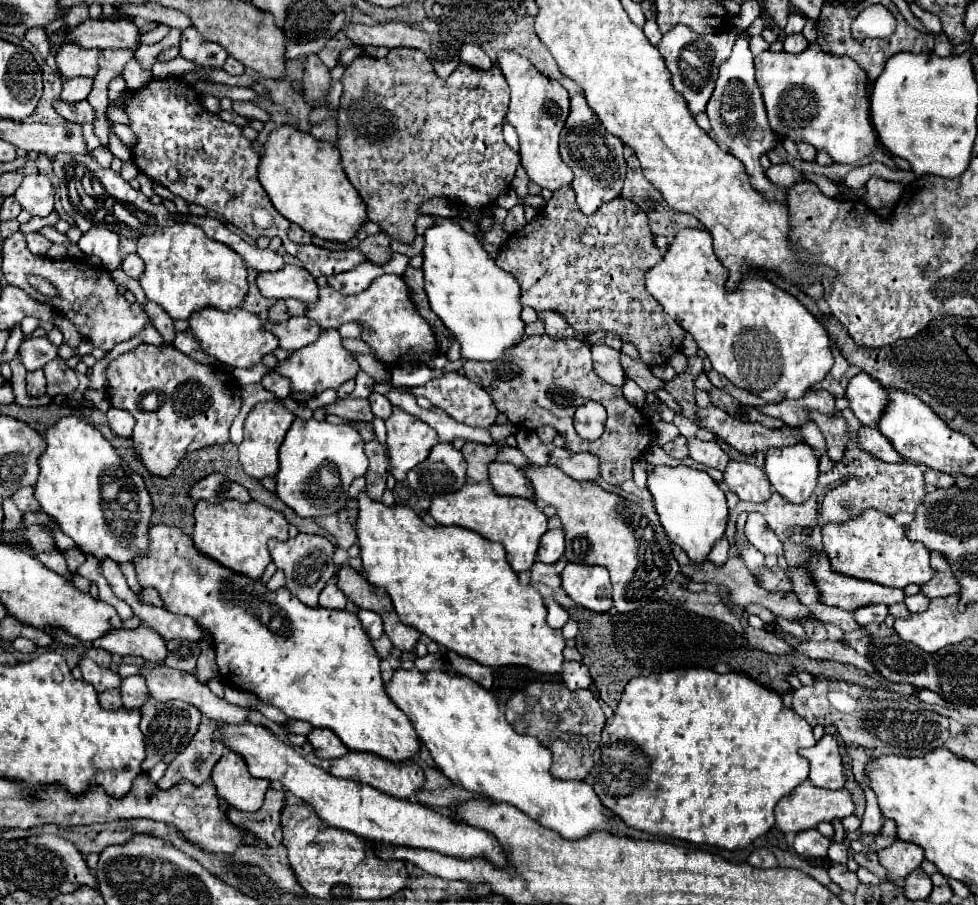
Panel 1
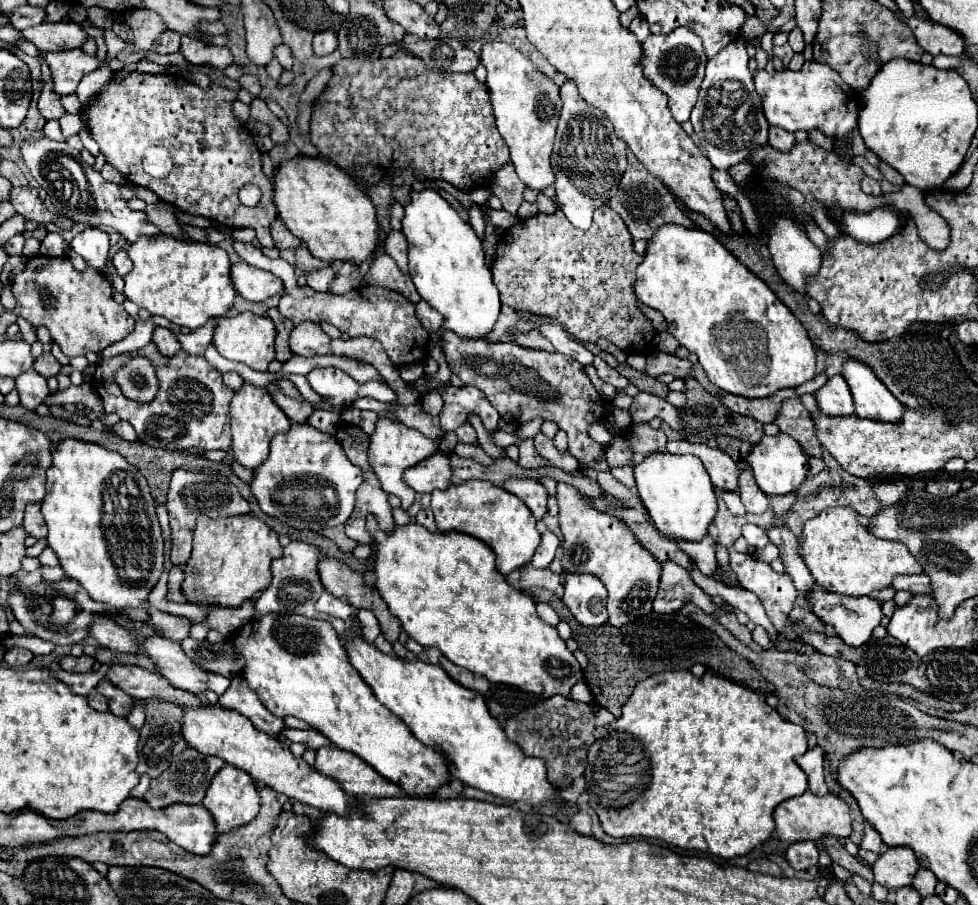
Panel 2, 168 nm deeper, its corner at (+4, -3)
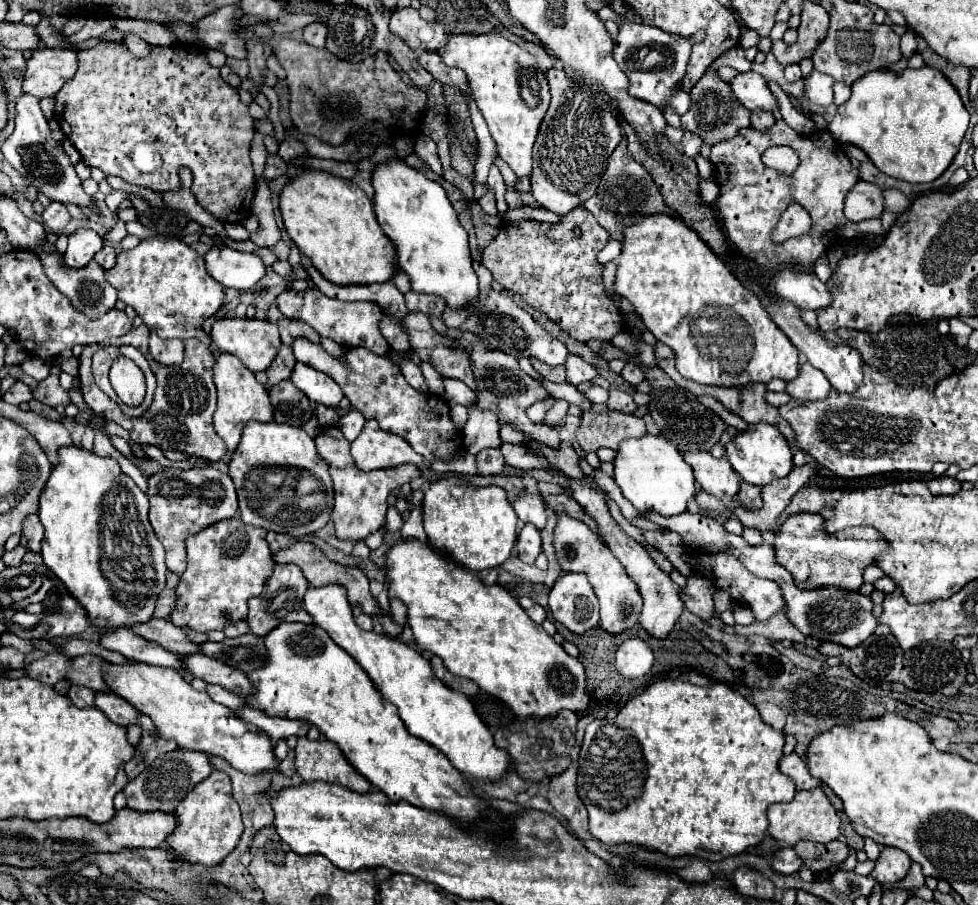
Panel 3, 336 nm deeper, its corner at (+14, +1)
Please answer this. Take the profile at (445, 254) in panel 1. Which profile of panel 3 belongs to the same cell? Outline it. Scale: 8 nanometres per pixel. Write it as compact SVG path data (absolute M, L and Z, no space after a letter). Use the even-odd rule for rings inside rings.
M402 158L386 160L374 166L372 170L372 188L374 188L374 214L384 230L384 234L394 242L398 250L398 266L410 276L412 290L424 294L436 294L446 300L446 304L454 310L464 308L470 300L478 296L478 276L472 270L468 234L460 226L458 216L446 198L444 188L438 182L428 180L420 170L410 168Z

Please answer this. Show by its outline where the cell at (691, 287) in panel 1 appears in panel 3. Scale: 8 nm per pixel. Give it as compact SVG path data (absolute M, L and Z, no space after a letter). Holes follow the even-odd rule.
M650 214L634 226L626 226L614 292L626 298L642 318L654 338L666 344L676 356L676 370L698 384L740 388L750 382L770 382L772 378L794 380L798 376L798 350L786 334L772 322L758 296L744 288L730 268L710 246L684 222L668 214Z

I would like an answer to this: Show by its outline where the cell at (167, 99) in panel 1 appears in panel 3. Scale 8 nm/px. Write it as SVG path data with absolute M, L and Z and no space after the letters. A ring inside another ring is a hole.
M102 42L90 50L80 50L76 74L58 90L54 102L54 118L86 166L100 168L106 176L120 176L130 184L156 192L182 188L178 166L188 166L192 170L192 194L204 210L220 222L240 222L248 216L256 188L248 156L254 120L248 114L248 106L240 102L238 92L206 62L198 46L174 44L154 48L154 52L144 58L132 56L124 42Z

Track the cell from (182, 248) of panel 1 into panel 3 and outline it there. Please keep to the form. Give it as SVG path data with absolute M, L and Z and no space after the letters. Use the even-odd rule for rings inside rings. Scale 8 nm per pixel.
M146 238L136 248L122 250L116 266L106 270L106 278L118 290L118 300L132 306L144 324L156 330L160 338L200 338L210 342L202 332L202 322L214 316L224 304L224 286L218 286L218 282L206 274L202 256L188 244L180 240Z

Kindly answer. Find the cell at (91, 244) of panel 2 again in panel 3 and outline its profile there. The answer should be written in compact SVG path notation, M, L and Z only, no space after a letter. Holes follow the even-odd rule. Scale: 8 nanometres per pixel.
M76 230L68 238L64 260L70 268L84 268L102 246L104 240L94 230Z

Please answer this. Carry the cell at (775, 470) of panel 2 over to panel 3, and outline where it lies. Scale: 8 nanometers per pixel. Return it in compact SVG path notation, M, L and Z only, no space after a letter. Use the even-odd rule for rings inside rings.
M764 422L750 424L736 438L732 438L724 448L726 448L726 458L730 460L734 472L738 472L738 476L742 480L746 480L754 486L766 486L768 482L772 482L776 478L784 478L794 466L788 440L780 434L780 430L776 426L770 426Z

